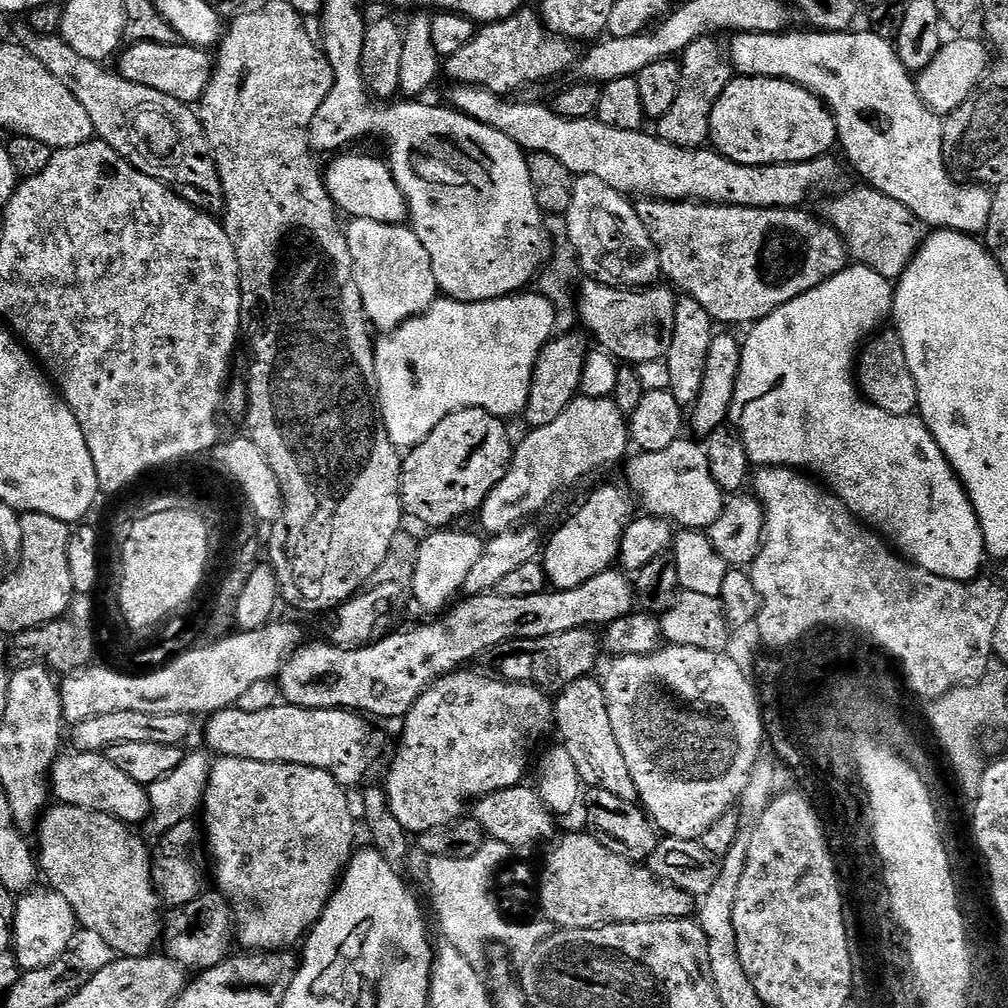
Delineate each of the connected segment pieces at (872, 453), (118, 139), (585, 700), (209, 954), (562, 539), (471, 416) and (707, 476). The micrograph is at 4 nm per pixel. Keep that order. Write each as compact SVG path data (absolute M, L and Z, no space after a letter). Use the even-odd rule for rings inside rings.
M849 266L834 278L827 280L822 286L818 286L814 290L794 298L786 306L774 310L774 314L770 314L766 319L757 320L755 324L751 325L749 332L752 333L749 334L748 341L745 339L742 344L744 358L743 362L740 363L738 400L741 405L744 403L744 409L740 412L738 431L748 451L748 459L752 461L753 465L760 468L795 468L803 470L808 474L815 474L865 524L871 526L877 533L884 535L889 541L894 540L895 543L893 542L893 545L911 563L918 565L918 567L924 570L929 570L932 574L938 575L938 577L946 578L950 581L971 583L981 575L980 570L988 555L980 519L977 518L976 510L973 508L968 492L951 464L948 463L948 459L945 458L944 451L941 450L938 442L932 437L932 432L928 429L927 424L924 423L919 415L895 416L886 410L882 410L878 405L865 397L858 383L858 353L861 351L865 341L881 327L879 324L887 316L889 319L893 312L893 281L887 280L885 276L878 274L873 268Z
M22 26L17 30L15 39L26 50L30 50L30 54L34 54L34 58L38 58L38 62L42 62L42 66L46 66L46 70L54 74L54 78L61 80L72 91L74 98L82 102L82 106L86 106L90 118L96 123L99 139L109 144L119 156L129 160L138 170L142 170L142 174L161 180L185 202L199 208L201 212L220 214L225 211L220 167L216 164L212 147L200 124L200 117L189 105L178 102L178 98L170 98L170 94L158 94L158 90L150 90L150 86L126 82L126 78L122 78L119 71L107 72L104 69L107 67L101 61L82 58L82 54L78 54L59 35L38 34L32 27Z
M585 678L567 685L564 692L554 704L554 724L560 728L563 747L578 766L580 777L585 785L593 789L601 788L610 794L618 794L618 798L636 800L638 793L632 777L630 766L626 762L626 754L614 734L614 722L610 720L608 699L604 693L604 685L598 679Z
M218 890L205 891L194 902L179 909L172 921L167 921L166 928L172 931L172 949L170 955L186 970L207 970L229 959L234 948L233 905L227 896ZM229 951L229 952L228 952Z
M610 484L606 488L600 488L588 501L584 508L580 509L554 536L546 540L542 548L542 563L544 572L547 573L551 587L565 592L582 586L584 582L590 582L598 574L609 571L617 563L620 555L620 543L624 538L624 531L634 519L634 496L627 487L615 488Z
M467 408L461 412L446 417L423 443L411 449L403 461L404 506L409 513L424 512L420 520L432 530L444 530L455 522L459 516L468 516L479 513L484 499L502 482L508 468L512 465L514 457L514 440L508 437L508 428L503 419L486 410Z
M681 438L666 446L666 450L633 455L627 461L626 484L635 499L644 503L643 511L647 515L671 520L673 525L684 530L707 530L724 513L726 493L715 481L705 445L692 440Z

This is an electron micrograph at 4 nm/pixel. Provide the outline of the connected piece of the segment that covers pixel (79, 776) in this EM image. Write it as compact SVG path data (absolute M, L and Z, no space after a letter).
M75 750L69 751L69 753L69 756L67 754L57 756L50 773L50 792L59 803L78 806L86 810L98 810L102 814L110 814L114 818L118 818L123 824L129 826L137 826L136 824L140 823L143 825L149 819L152 803L148 798L148 790L145 785L134 782L134 778L130 778L130 774L118 770L118 766L114 766L114 762L110 762L107 755Z

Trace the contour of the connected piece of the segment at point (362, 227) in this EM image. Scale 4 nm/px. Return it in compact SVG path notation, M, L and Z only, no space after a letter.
M349 219L346 224L350 256L356 263L358 286L362 290L364 313L371 327L387 334L415 316L423 316L438 299L434 266L426 246L404 224L387 224Z

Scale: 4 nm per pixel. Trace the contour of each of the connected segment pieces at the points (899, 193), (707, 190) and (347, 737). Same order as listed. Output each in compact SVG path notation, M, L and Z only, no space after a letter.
M785 30L782 32L771 32L762 34L761 32L742 32L733 37L733 44L730 44L730 59L735 71L740 76L757 76L758 78L774 78L775 80L785 80L794 82L819 96L829 108L832 109L836 118L836 128L838 131L838 144L848 155L849 160L856 166L862 175L868 178L867 183L871 187L877 188L882 194L894 198L894 202L902 202L906 210L910 210L921 222L932 230L947 230L949 232L964 232L967 236L976 236L988 231L988 223L992 214L993 193L987 187L976 182L963 182L956 185L956 180L952 177L952 172L948 169L948 164L944 161L944 124L939 115L928 107L928 103L920 96L920 90L913 73L909 72L902 58L896 53L896 45L888 36L879 32L856 32L849 30L846 32L825 32L823 30L807 30L808 32L792 32Z
M456 84L448 100L455 111L462 116L469 116L510 138L525 153L550 155L558 158L566 170L573 176L593 176L602 178L606 186L625 194L637 192L640 198L657 200L687 200L702 204L725 204L726 206L746 206L747 208L800 208L811 196L820 196L827 188L832 188L840 180L840 168L832 158L821 158L797 164L759 164L746 166L723 156L711 147L683 148L661 140L659 135L648 133L648 130L614 130L598 119L571 120L562 118L547 103L515 104L515 99L499 96L485 88L475 88L469 84Z
M285 702L274 706L274 710L249 714L233 706L211 713L207 720L204 740L209 753L216 752L217 757L233 756L254 762L297 764L326 770L345 790L359 789L384 756L384 736L376 732L372 725L375 723L346 708L299 708Z

